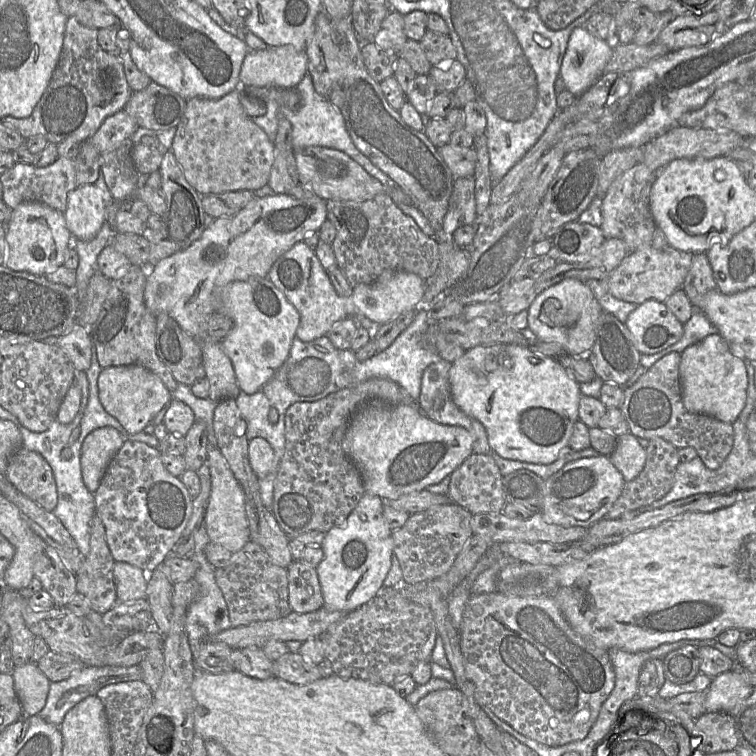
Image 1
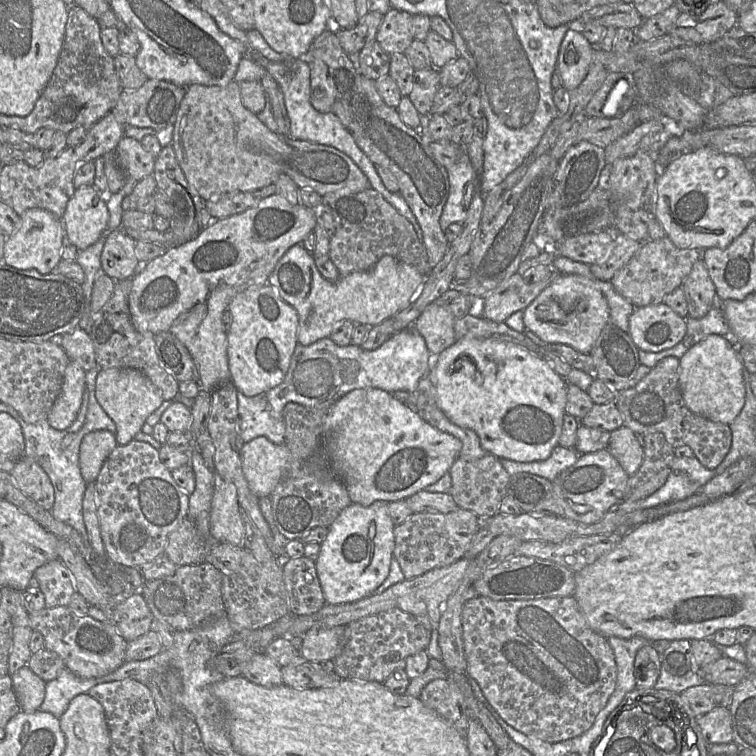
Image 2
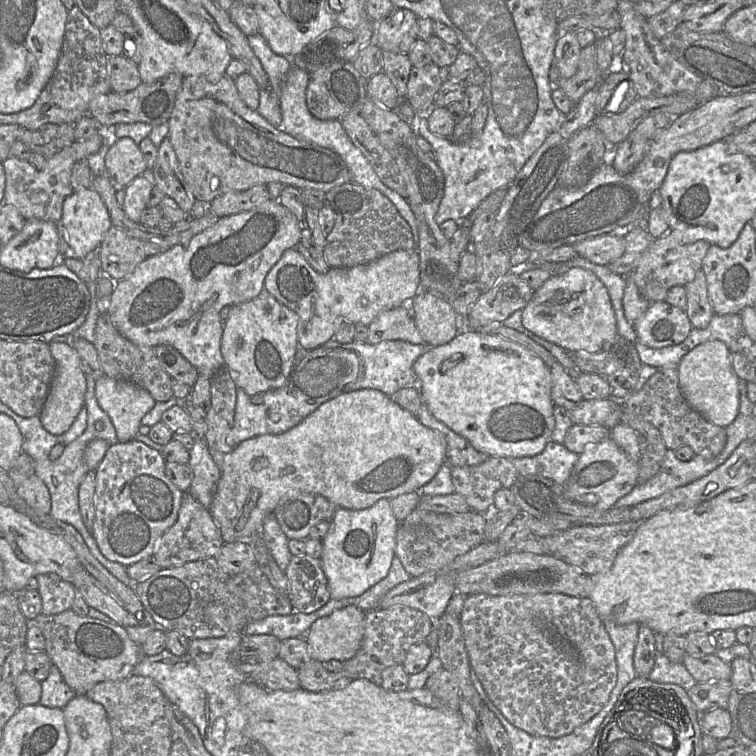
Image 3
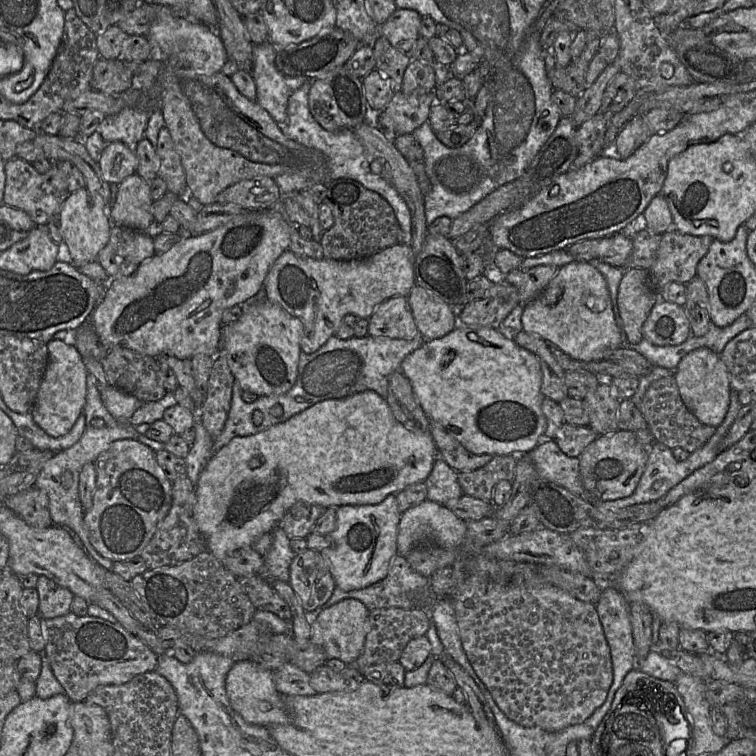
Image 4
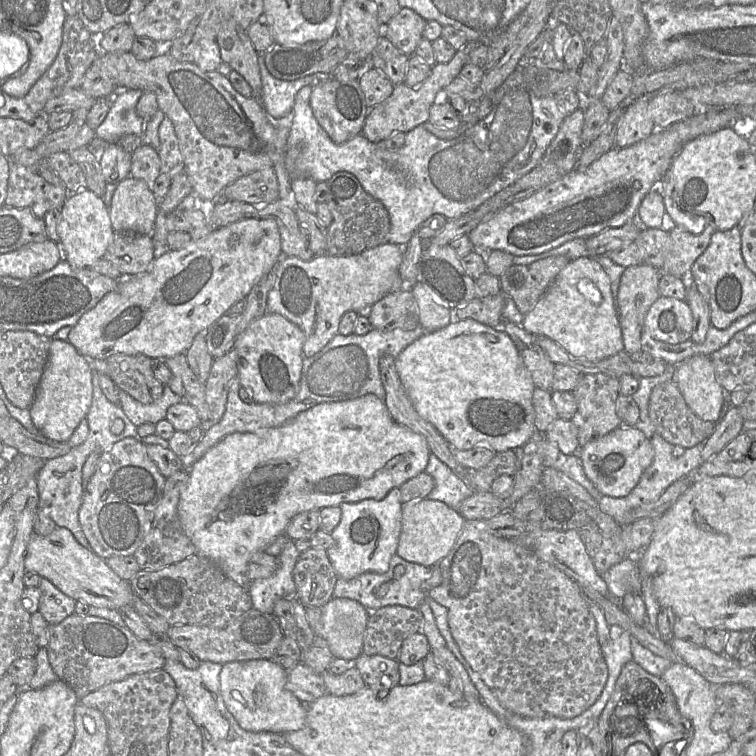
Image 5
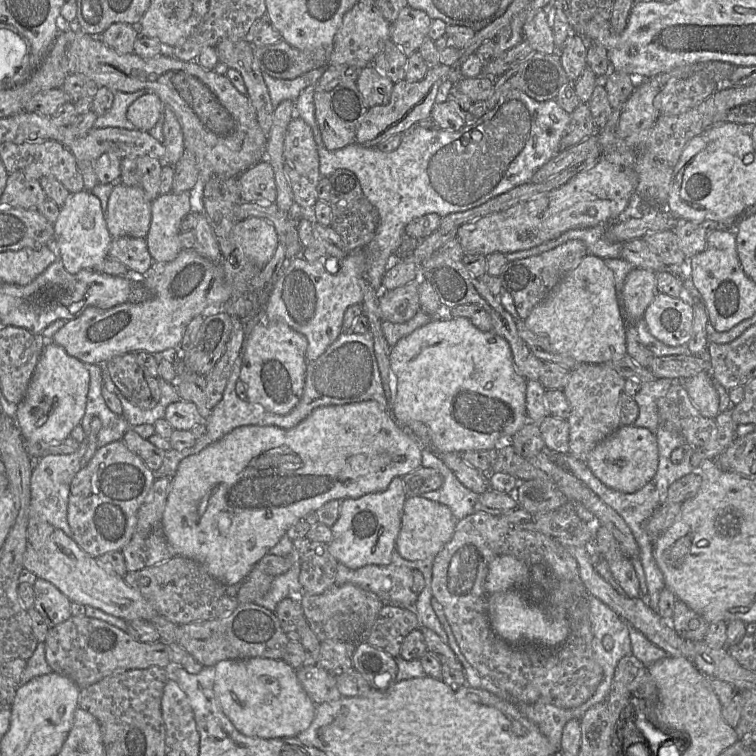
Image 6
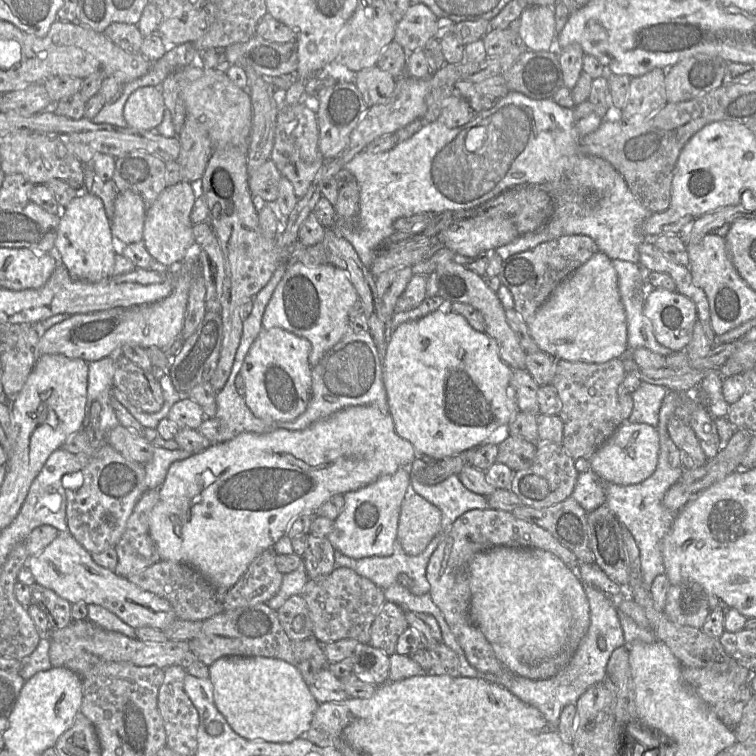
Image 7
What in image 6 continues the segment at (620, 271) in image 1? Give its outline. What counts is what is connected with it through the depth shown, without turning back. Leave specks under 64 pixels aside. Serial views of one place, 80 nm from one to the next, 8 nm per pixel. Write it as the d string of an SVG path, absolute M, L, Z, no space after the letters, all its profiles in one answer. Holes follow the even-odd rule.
M712 219L702 222L678 220L673 228L678 237L679 246L687 259L703 251L709 234L717 229L719 229L719 223Z

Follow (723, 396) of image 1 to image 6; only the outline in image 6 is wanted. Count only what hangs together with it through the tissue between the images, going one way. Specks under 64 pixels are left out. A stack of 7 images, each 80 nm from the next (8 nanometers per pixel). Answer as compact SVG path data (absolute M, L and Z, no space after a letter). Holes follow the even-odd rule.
M700 372L682 383L699 412L705 417L715 419L719 414L719 396L711 373Z

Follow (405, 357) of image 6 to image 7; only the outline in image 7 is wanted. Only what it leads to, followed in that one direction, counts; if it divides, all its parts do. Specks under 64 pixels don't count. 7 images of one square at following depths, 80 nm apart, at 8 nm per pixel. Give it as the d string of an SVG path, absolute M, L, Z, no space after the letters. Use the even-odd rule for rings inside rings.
M443 309L393 329L381 362L388 413L396 433L409 441L418 455L434 461L483 445L498 427L507 426L520 411L510 385L512 369L500 358L496 341L473 329L462 315Z

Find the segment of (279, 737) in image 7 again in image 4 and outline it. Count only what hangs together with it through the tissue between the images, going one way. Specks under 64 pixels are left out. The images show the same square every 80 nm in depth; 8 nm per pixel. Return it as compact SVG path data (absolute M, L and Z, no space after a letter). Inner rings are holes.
M252 660L235 662L226 676L225 686L231 706L246 722L266 727L290 722L284 696L275 687L273 671L260 667Z

